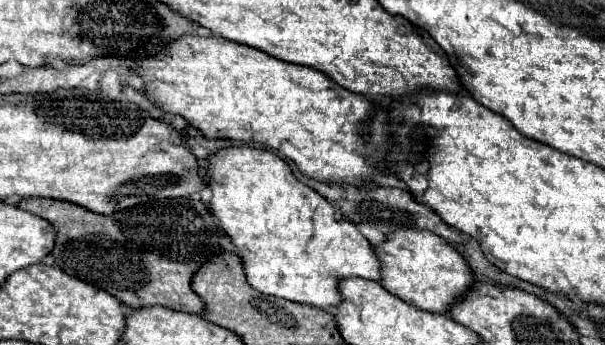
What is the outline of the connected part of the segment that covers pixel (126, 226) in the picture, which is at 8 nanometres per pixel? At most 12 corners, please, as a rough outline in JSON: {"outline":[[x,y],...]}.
{"outline":[[201,199],[113,215],[19,207],[53,259],[131,309],[205,311],[191,281],[227,235]]}

